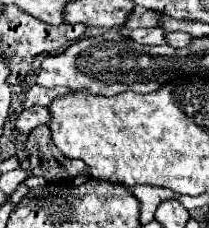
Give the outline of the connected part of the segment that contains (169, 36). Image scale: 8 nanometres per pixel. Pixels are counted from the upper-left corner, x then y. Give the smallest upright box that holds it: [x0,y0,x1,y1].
[166,32,192,48]

